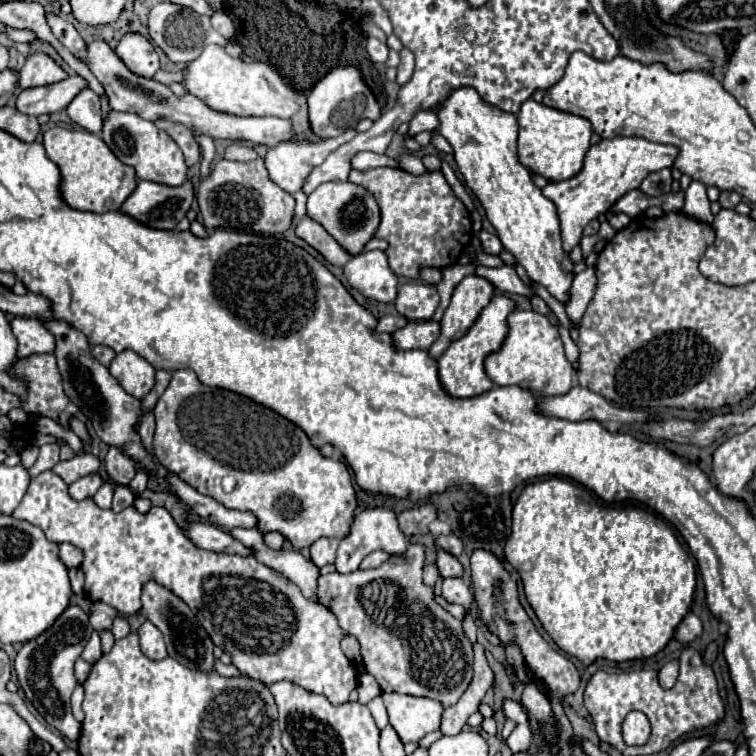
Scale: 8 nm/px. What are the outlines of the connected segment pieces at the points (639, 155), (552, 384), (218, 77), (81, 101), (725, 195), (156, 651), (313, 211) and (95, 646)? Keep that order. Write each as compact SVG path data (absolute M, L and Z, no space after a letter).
M612 138L600 140L598 144L590 146L584 158L584 166L576 176L562 182L550 182L542 190L544 196L556 204L564 252L570 254L570 250L580 244L582 230L590 220L598 218L600 214L606 214L624 194L638 188L650 172L670 168L676 154L678 148L650 142L646 138Z
M514 310L508 316L508 336L496 354L486 358L486 374L496 386L520 386L530 388L540 396L566 394L576 378L576 370L566 360L564 344L558 328L550 320L534 310Z
M208 46L194 62L188 64L184 88L204 100L210 108L236 116L290 118L300 110L296 102L298 92L288 86L274 66L258 60L246 62L242 58L232 58L222 46Z
M84 88L66 108L68 116L72 122L82 126L88 132L100 134L102 130L102 108L100 108L100 98L90 90Z
M720 192L720 206L722 208L736 208L738 202L742 200L742 196L738 192Z
M144 622L138 630L140 636L140 648L142 652L150 658L150 660L164 660L168 656L166 652L166 644L164 644L164 636L162 632L152 624L152 622Z
M326 182L318 186L308 196L308 216L322 224L324 230L334 236L350 254L358 254L364 248L364 244L374 236L374 228L378 228L380 220L376 200L362 186L350 182Z
M96 636L96 638L92 638L88 644L86 644L86 648L84 648L84 652L82 652L82 658L86 660L86 662L96 662L98 658L100 658L100 638Z

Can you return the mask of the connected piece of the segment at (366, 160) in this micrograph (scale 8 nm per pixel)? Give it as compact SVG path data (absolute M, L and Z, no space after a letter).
M358 152L356 156L352 156L350 164L356 170L370 170L370 168L378 168L378 166L398 168L398 162L394 158L384 156L384 154L374 154L374 152Z

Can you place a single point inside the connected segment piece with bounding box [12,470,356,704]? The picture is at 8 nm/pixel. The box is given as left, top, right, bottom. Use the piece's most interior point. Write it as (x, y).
(273, 632)

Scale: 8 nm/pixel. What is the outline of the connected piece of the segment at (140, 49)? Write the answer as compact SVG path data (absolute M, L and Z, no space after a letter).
M138 32L124 34L116 48L116 54L132 72L138 72L140 76L154 76L160 70L160 58L154 44L150 38Z

